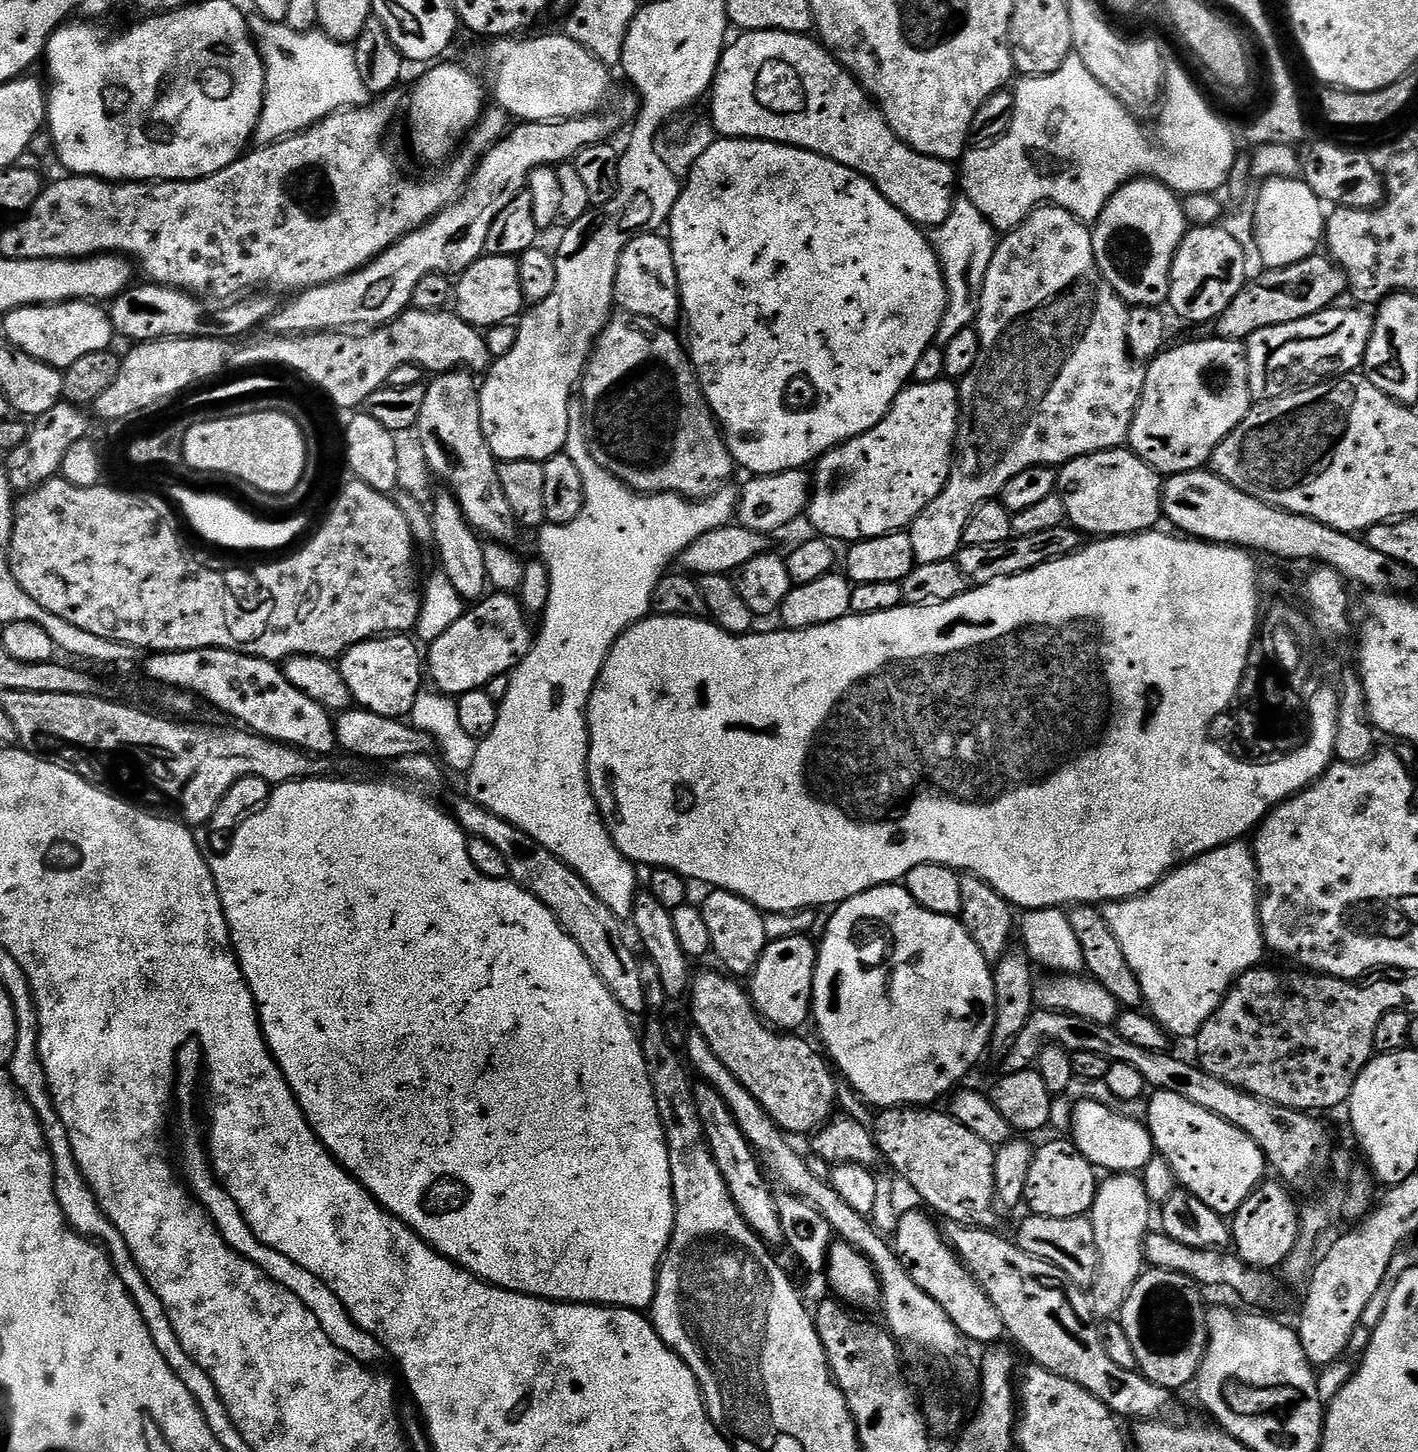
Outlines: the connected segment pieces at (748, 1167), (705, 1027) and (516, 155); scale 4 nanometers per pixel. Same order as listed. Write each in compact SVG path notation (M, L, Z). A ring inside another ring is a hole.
M697 1083L692 1093L698 1106L698 1118L702 1118L702 1130L706 1130L706 1138L714 1154L714 1162L718 1162L718 1170L722 1172L722 1178L726 1182L734 1206L742 1214L742 1218L752 1228L752 1231L765 1244L783 1245L784 1235L782 1234L782 1222L778 1222L776 1196L768 1189L769 1181L766 1179L765 1169L756 1153L748 1145L748 1139L742 1134L730 1106L726 1106L722 1094L718 1094L718 1090L714 1090L714 1086L709 1084Z
M704 972L693 979L690 1001L695 1031L703 1034L722 1066L742 1082L745 1090L754 1094L766 1114L785 1133L815 1133L828 1123L838 1104L837 1077L829 1061L821 1053L820 1057L800 1034L773 1031L756 1013L747 991L741 985L739 988L731 975L723 975Z
M629 94L620 100L620 112L601 111L590 116L575 116L572 120L543 120L542 122L520 122L504 133L503 138L489 152L480 157L479 164L464 193L446 210L442 210L430 222L426 222L418 230L406 234L398 242L394 242L378 258L374 258L358 272L352 272L333 284L320 284L317 288L305 288L290 304L272 313L266 321L269 333L277 336L303 336L309 332L334 332L337 330L375 330L396 320L407 312L414 298L414 286L427 276L441 275L449 278L459 277L470 265L486 253L486 238L490 235L490 226L494 226L494 218L502 214L503 208L518 194L528 187L528 179L534 170L550 168L575 161L578 153L586 150L586 146L602 144L613 139L612 135L620 127L631 125L640 111L640 101Z

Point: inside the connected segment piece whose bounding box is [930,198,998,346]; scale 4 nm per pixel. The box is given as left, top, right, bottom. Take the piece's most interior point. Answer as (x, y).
(965, 243)

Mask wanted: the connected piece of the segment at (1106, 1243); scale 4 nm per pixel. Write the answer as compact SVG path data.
M1112 1174L1104 1179L1099 1181L1090 1213L1100 1259L1096 1281L1090 1289L1090 1299L1092 1311L1097 1317L1112 1318L1119 1313L1126 1298L1130 1298L1134 1282L1138 1282L1146 1270L1144 1237L1154 1224L1154 1203L1147 1197L1146 1187L1139 1175Z

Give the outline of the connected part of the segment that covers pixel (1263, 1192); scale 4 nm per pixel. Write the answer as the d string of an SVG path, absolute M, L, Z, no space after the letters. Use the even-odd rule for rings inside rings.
M1260 1183L1250 1198L1242 1202L1242 1206L1231 1217L1230 1227L1235 1255L1242 1262L1246 1262L1249 1268L1276 1270L1292 1253L1300 1237L1300 1208L1291 1196L1293 1193L1283 1183L1268 1183Z

